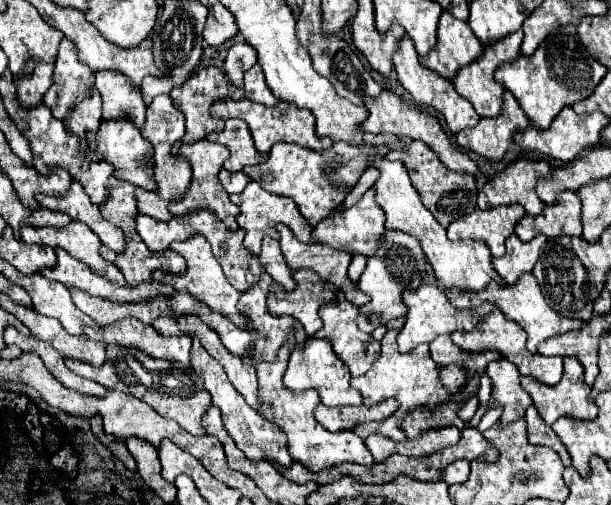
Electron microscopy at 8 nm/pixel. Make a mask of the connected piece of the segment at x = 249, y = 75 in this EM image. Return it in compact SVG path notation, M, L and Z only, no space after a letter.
M254 65L250 71L246 71L244 95L246 95L246 99L252 99L252 101L268 105L268 107L278 103L278 99L272 95L272 91L268 91L268 85L264 83L264 73L260 71L260 65Z

